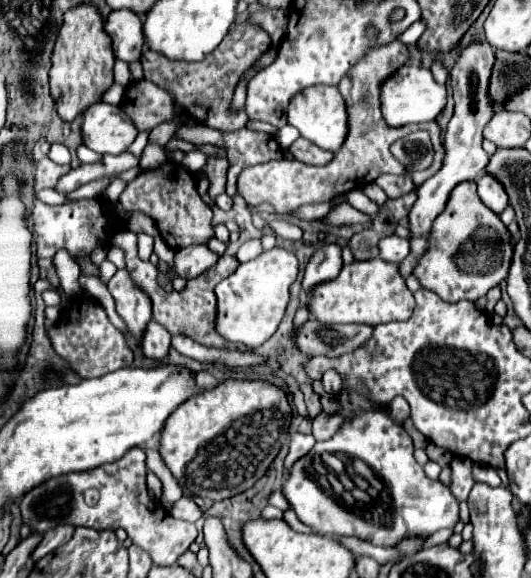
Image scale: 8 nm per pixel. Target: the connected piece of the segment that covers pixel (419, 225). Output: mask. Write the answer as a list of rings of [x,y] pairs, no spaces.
[[[471,41],[467,47],[461,49],[453,69],[451,69],[451,89],[453,89],[453,99],[455,99],[455,115],[449,121],[447,131],[443,133],[443,143],[445,143],[445,161],[443,167],[427,179],[419,189],[417,189],[417,201],[411,207],[409,213],[409,229],[413,237],[419,237],[423,233],[431,231],[431,225],[435,217],[443,211],[449,193],[457,183],[463,181],[475,181],[483,169],[487,167],[487,153],[481,147],[483,141],[483,127],[489,123],[489,119],[495,115],[497,107],[493,99],[489,97],[489,79],[495,63],[495,51],[487,41]]]

